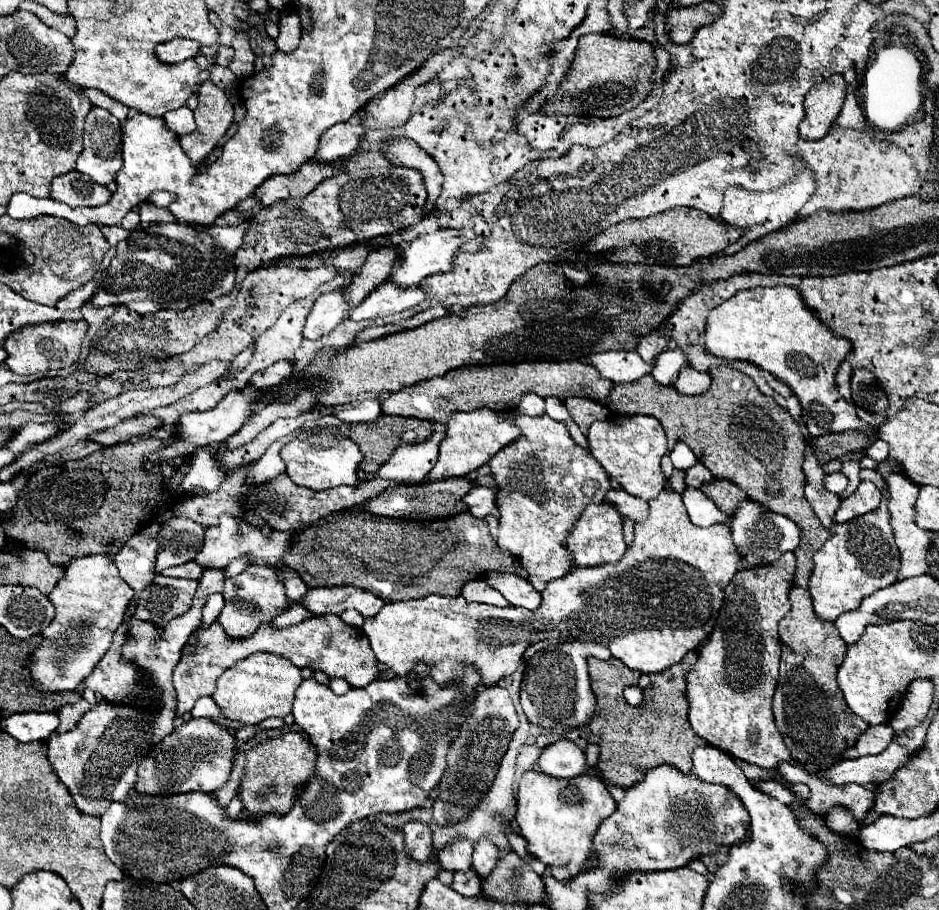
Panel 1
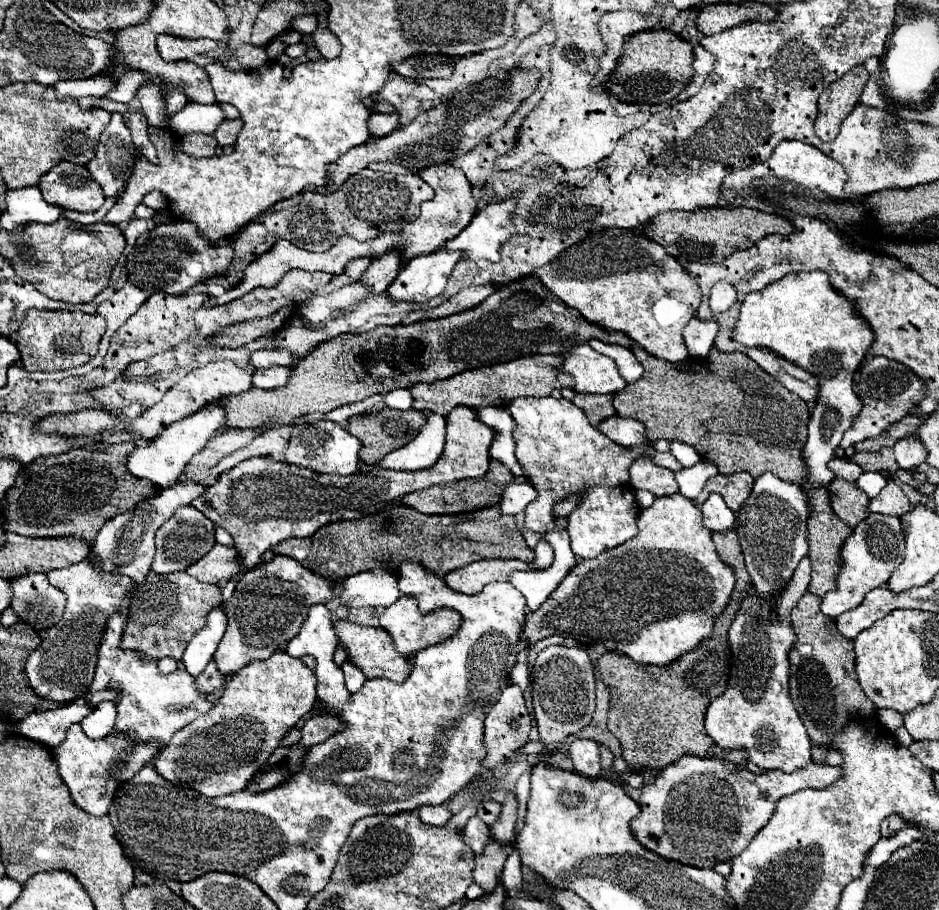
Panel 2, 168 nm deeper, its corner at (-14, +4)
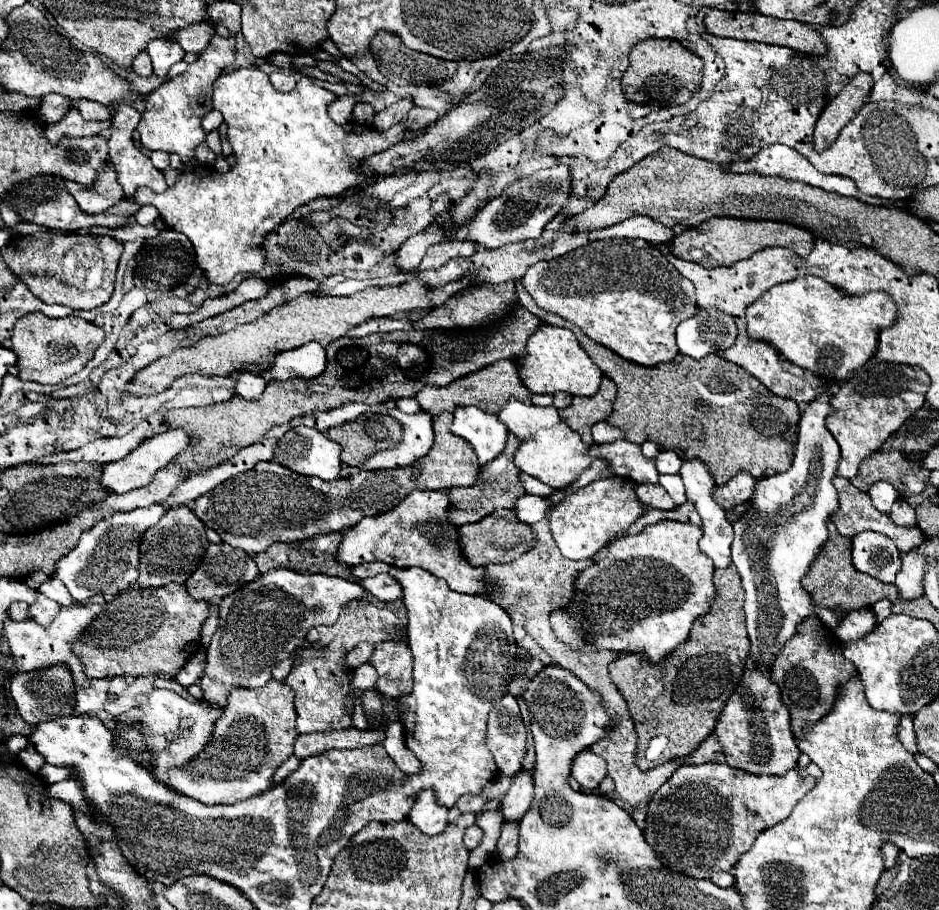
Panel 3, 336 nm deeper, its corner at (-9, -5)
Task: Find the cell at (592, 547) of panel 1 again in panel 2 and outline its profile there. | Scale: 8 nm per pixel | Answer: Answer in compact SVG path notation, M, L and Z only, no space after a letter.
M624 484L620 488L602 488L594 486L584 492L580 498L580 504L574 508L574 512L568 516L568 534L572 540L572 552L580 558L596 558L602 552L616 548L636 536L638 526L638 504L632 496L632 486Z

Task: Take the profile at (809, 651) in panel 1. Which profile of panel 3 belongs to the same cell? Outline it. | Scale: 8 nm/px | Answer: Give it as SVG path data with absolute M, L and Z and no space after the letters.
M807 617L799 627L791 641L785 643L779 657L771 667L771 679L781 689L781 701L787 705L791 713L791 729L797 737L801 737L801 727L819 721L833 707L835 693L839 693L839 685L845 683L855 667L843 657L841 643L831 629L821 625L817 617Z

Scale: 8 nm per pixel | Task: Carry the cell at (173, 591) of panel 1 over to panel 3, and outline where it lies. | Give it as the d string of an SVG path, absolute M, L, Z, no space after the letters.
M169 583L157 589L139 589L133 587L129 593L119 593L113 601L109 601L103 607L103 613L91 621L83 637L73 641L71 651L81 659L85 665L85 675L95 677L95 679L105 679L105 677L147 677L149 673L153 675L165 675L165 677L175 677L183 663L191 659L199 649L201 649L201 625L209 617L209 603L207 601L195 601L185 585L179 583Z

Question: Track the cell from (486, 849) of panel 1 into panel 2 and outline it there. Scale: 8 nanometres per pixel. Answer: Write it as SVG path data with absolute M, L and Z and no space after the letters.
M510 794L504 802L504 810L500 818L492 824L492 838L498 840L498 844L510 844L514 838L514 824L516 824L516 796Z

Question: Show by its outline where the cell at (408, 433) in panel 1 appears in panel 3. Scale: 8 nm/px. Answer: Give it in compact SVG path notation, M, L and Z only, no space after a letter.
M371 413L371 415L361 415L353 421L347 421L339 427L331 427L327 431L327 437L341 445L341 461L343 463L359 467L363 461L367 461L371 457L371 453L379 453L379 451L395 447L403 435L401 435L401 425L393 417Z

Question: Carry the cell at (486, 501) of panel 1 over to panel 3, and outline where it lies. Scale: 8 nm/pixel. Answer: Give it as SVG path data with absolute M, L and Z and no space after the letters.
M523 495L517 499L517 507L515 513L519 517L519 521L523 523L537 523L541 519L547 517L549 513L549 503L545 497L535 497L535 495Z

